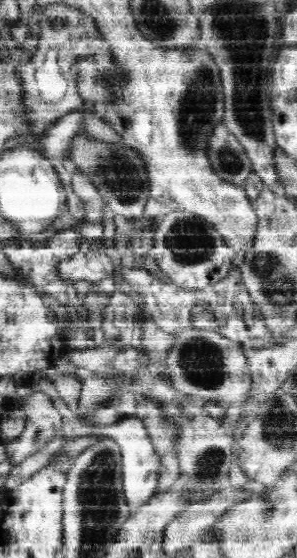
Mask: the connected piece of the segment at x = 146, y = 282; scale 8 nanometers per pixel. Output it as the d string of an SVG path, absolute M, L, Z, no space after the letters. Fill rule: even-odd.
M231 267L225 280L203 290L183 290L175 284L165 284L161 280L155 280L147 270L125 270L125 280L133 286L135 292L143 294L145 311L165 332L177 335L185 328L209 328L225 334L225 338L231 338L235 343L241 342L242 345L249 344L251 338L273 342L273 336L265 328L259 307L251 302L251 296L241 282L240 267Z

